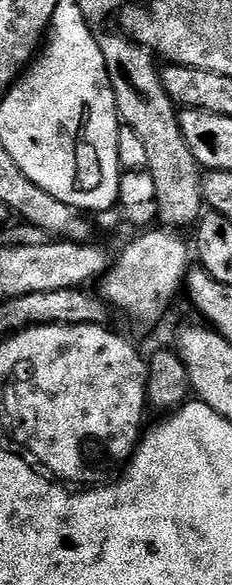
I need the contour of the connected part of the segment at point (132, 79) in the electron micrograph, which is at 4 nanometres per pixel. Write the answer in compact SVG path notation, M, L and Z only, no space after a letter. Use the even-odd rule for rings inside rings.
M117 30L114 32L98 31L96 37L99 50L103 50L103 62L107 66L107 78L115 94L118 117L123 121L124 127L135 130L135 134L139 134L139 138L143 138L143 143L145 143L149 163L147 171L151 174L151 178L155 178L155 194L159 202L157 220L170 230L180 229L182 227L180 224L196 225L203 215L201 199L203 169L198 164L195 154L191 154L191 146L187 146L187 138L183 138L178 105L174 104L173 99L167 94L161 81L158 65L153 65L154 53Z

